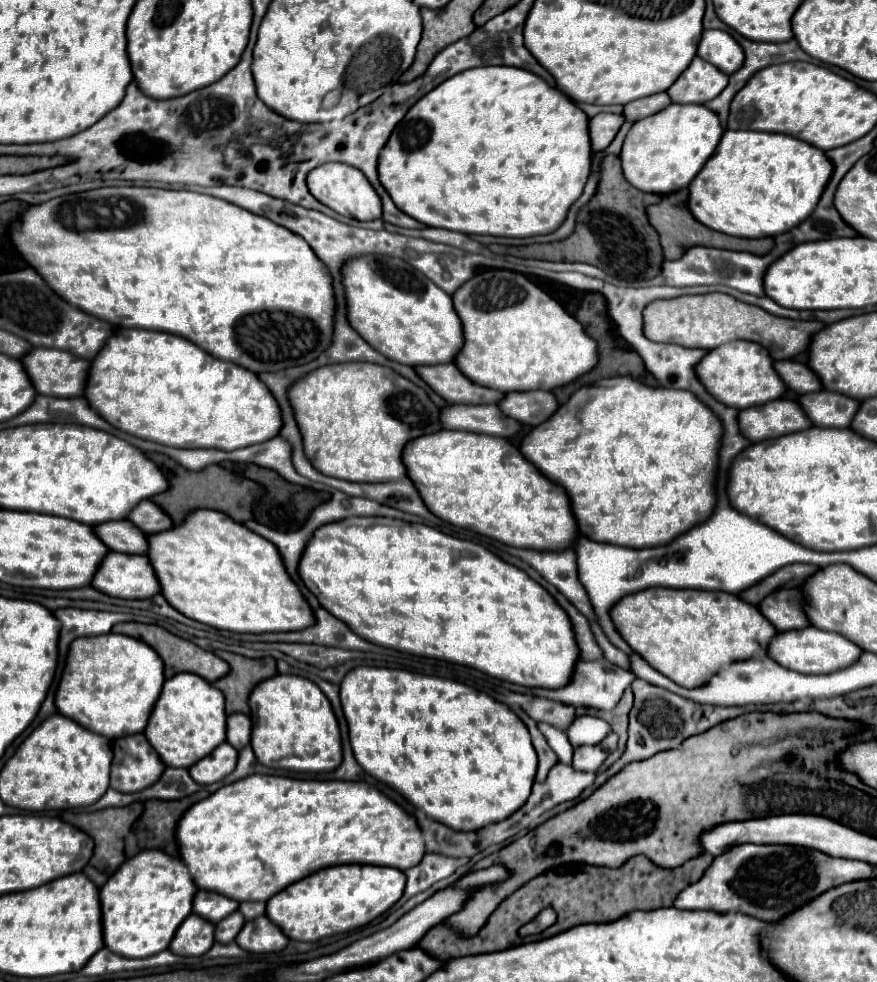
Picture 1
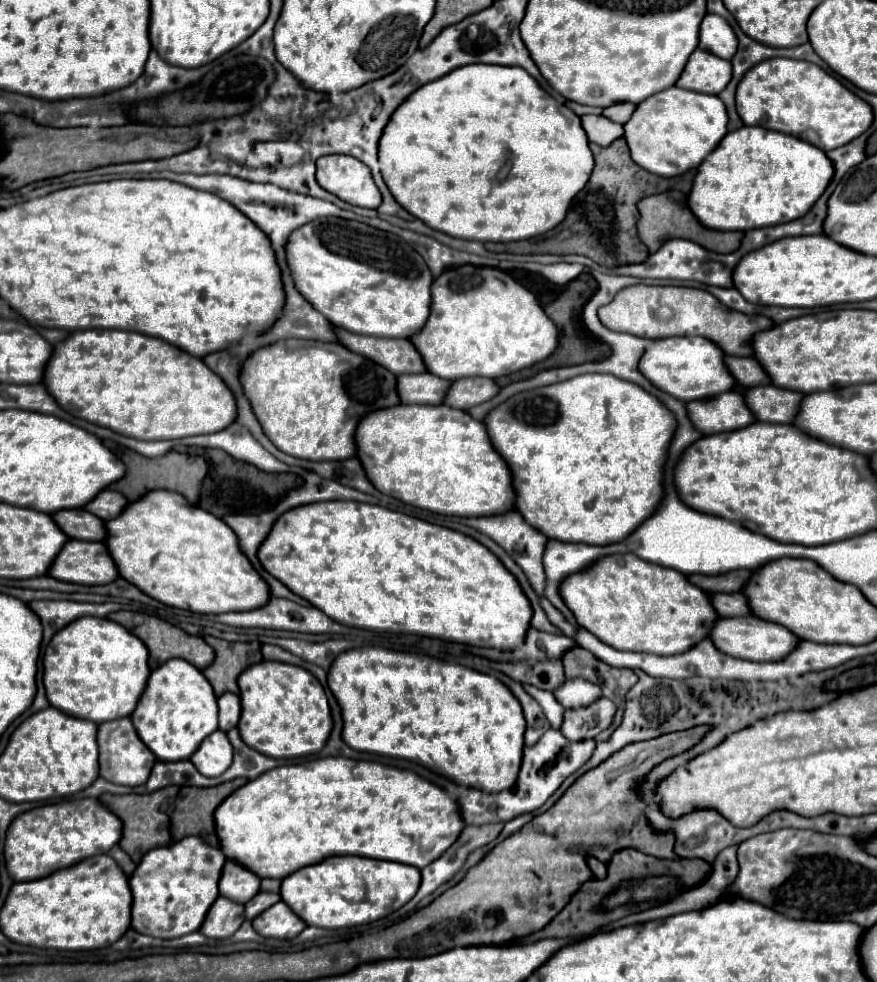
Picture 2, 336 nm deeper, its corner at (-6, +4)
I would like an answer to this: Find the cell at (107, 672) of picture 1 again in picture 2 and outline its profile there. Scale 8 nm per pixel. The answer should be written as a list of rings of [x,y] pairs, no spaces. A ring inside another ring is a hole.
[[[76,619],[52,637],[44,653],[44,687],[50,705],[94,723],[128,717],[146,687],[148,675],[146,645],[110,619]]]

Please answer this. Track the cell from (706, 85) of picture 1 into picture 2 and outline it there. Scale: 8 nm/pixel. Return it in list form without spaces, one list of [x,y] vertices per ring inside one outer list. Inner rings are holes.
[[[696,49],[690,55],[680,79],[676,81],[676,87],[718,95],[728,85],[730,77],[732,77],[730,61],[710,55],[708,51]]]

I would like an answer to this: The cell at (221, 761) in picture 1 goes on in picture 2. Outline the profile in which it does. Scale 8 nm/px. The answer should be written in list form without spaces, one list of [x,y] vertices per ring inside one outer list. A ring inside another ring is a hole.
[[[214,731],[212,735],[208,735],[200,743],[198,751],[190,757],[190,761],[206,777],[222,775],[232,763],[232,745],[230,745],[226,733]]]

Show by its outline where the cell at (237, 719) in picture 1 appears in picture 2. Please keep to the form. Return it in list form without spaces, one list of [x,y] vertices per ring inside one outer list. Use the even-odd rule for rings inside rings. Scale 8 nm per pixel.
[[[222,693],[218,697],[218,715],[220,715],[220,729],[226,733],[238,725],[240,719],[240,699],[234,693]]]

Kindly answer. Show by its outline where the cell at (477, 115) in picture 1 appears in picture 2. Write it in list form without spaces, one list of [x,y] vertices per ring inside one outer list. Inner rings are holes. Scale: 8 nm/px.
[[[470,65],[470,67],[458,67],[450,71],[450,75],[444,75],[442,79],[436,79],[434,83],[426,83],[426,87],[420,87],[398,107],[398,111],[390,117],[390,123],[386,125],[386,131],[382,133],[382,139],[378,143],[378,161],[380,161],[380,173],[384,177],[384,183],[388,185],[390,193],[410,215],[418,217],[428,227],[442,231],[450,237],[458,239],[470,239],[470,241],[494,241],[494,243],[508,243],[508,241],[522,241],[538,237],[550,229],[554,229],[568,211],[568,205],[572,197],[586,185],[590,179],[594,157],[588,147],[586,133],[582,131],[580,117],[572,113],[566,105],[558,103],[554,97],[550,97],[540,85],[520,67],[498,67],[498,65]]]

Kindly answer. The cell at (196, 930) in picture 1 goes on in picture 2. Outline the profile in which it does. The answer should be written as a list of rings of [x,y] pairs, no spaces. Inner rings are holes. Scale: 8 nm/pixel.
[[[220,895],[210,907],[206,921],[200,927],[200,933],[204,933],[210,939],[228,939],[240,929],[240,925],[246,919],[242,911],[244,911],[242,903],[234,903],[232,899]]]

